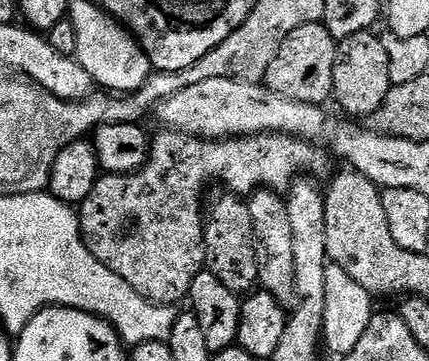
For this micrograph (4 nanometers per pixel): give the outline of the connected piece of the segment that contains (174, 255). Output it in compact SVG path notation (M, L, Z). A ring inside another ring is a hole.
M162 129L159 130L159 135L156 134L151 138L150 141L150 156L146 159L146 164L143 165L140 169L136 169L135 171L131 171L129 174L126 175L111 175L109 173L103 174L101 177L98 178L96 181L96 185L92 189L92 193L88 193L88 197L85 199L85 201L80 205L80 214L78 216L78 220L80 221L80 225L82 226L82 240L86 242L86 248L96 256L100 262L102 262L104 265L108 265L108 269L112 269L116 272L117 275L120 277L124 277L124 281L128 281L128 285L132 285L132 289L136 289L136 293L140 293L142 296L145 297L145 299L150 299L154 303L165 303L167 305L178 305L178 302L185 300L187 296L189 296L190 293L190 286L192 285L192 281L194 280L197 275L204 270L204 268L207 266L206 261L206 228L204 226L204 203L202 207L202 186L205 185L205 183L210 183L213 181L213 179L219 179L220 182L223 183L223 188L229 189L231 192L234 193L253 193L259 188L263 187L266 189L286 189L289 188L290 184L294 182L295 179L299 178L303 174L303 172L306 173L318 173L314 171L322 171L326 167L326 155L324 152L321 151L320 148L318 148L318 145L315 145L313 142L307 141L299 136L296 135L287 135L283 134L280 131L265 131L264 133L260 133L259 135L240 135L237 137L231 137L229 139L203 139L197 135L185 135L182 131L175 131L173 129Z

